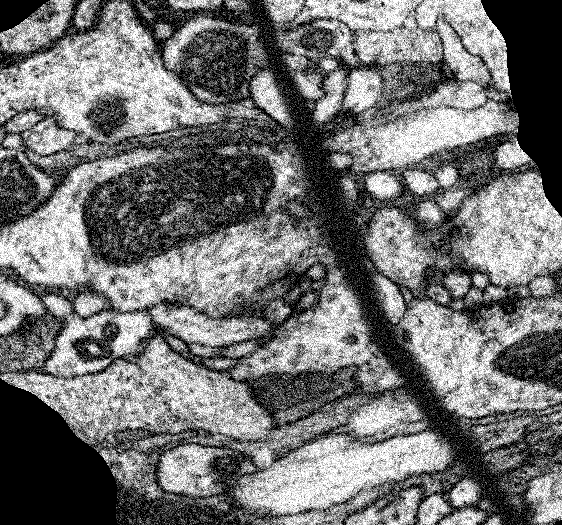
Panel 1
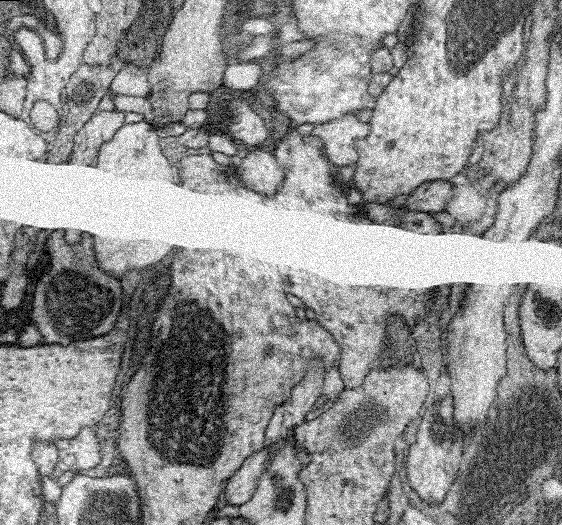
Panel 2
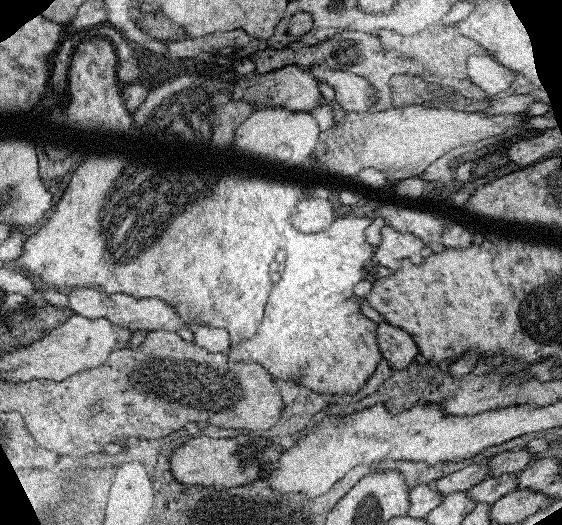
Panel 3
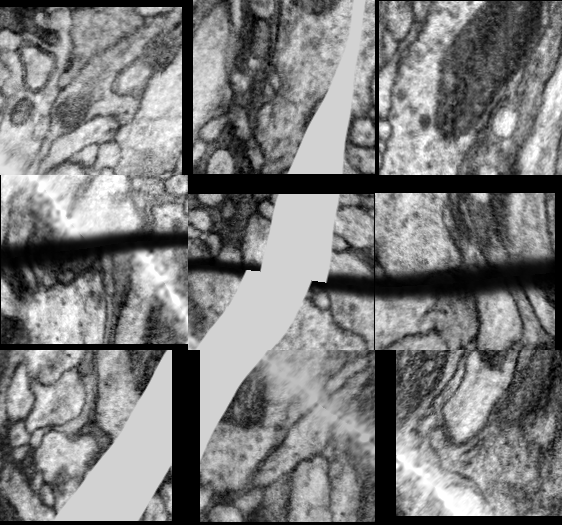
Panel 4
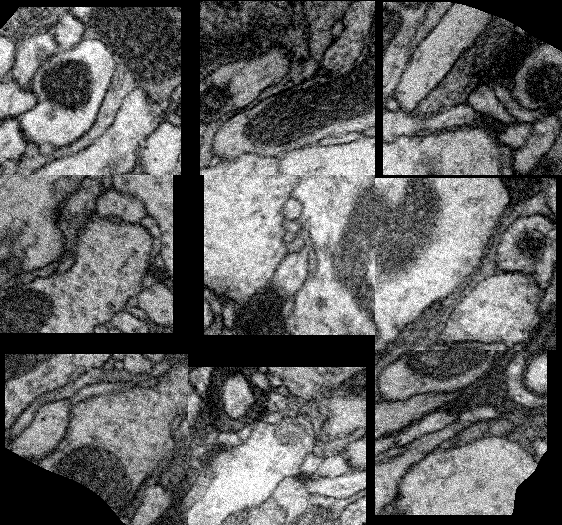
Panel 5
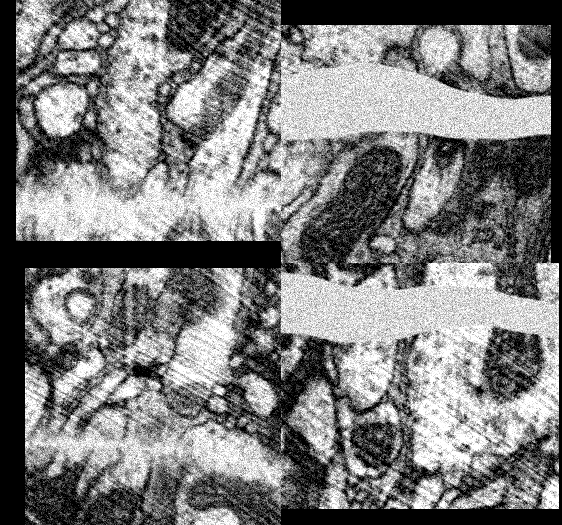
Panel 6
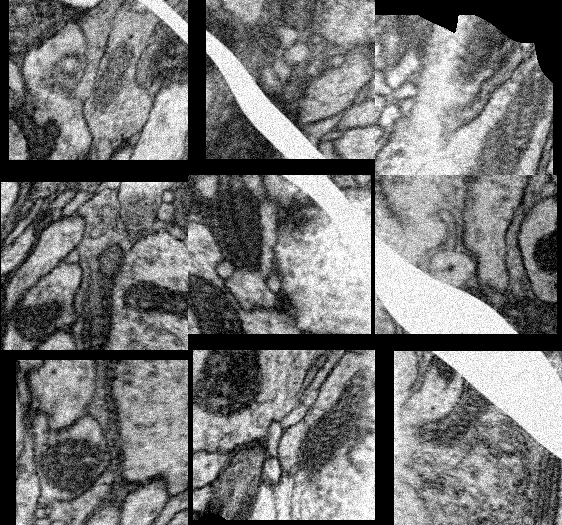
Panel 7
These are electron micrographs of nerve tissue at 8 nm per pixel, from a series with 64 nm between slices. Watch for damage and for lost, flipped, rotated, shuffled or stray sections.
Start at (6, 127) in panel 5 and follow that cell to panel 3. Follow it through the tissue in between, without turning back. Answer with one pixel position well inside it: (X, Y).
(423, 499)

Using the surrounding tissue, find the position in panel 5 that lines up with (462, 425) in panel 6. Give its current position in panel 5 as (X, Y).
(445, 193)

